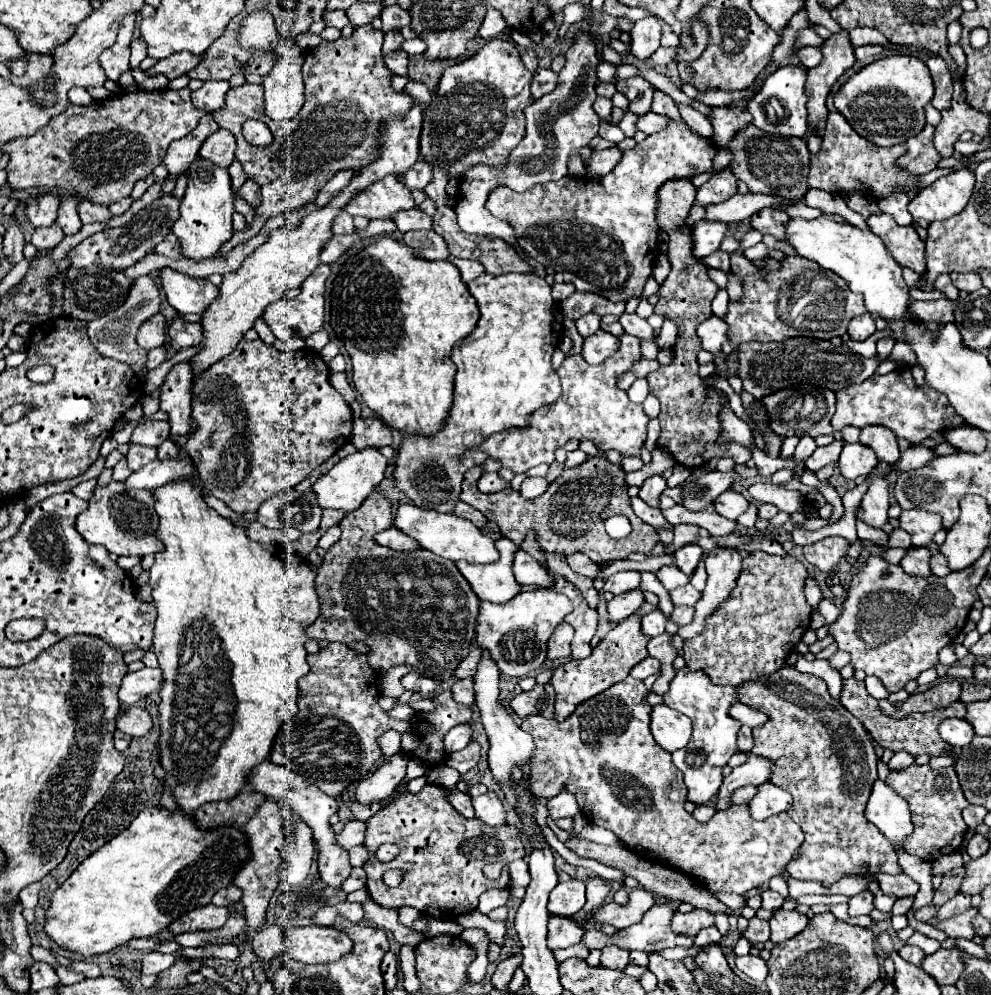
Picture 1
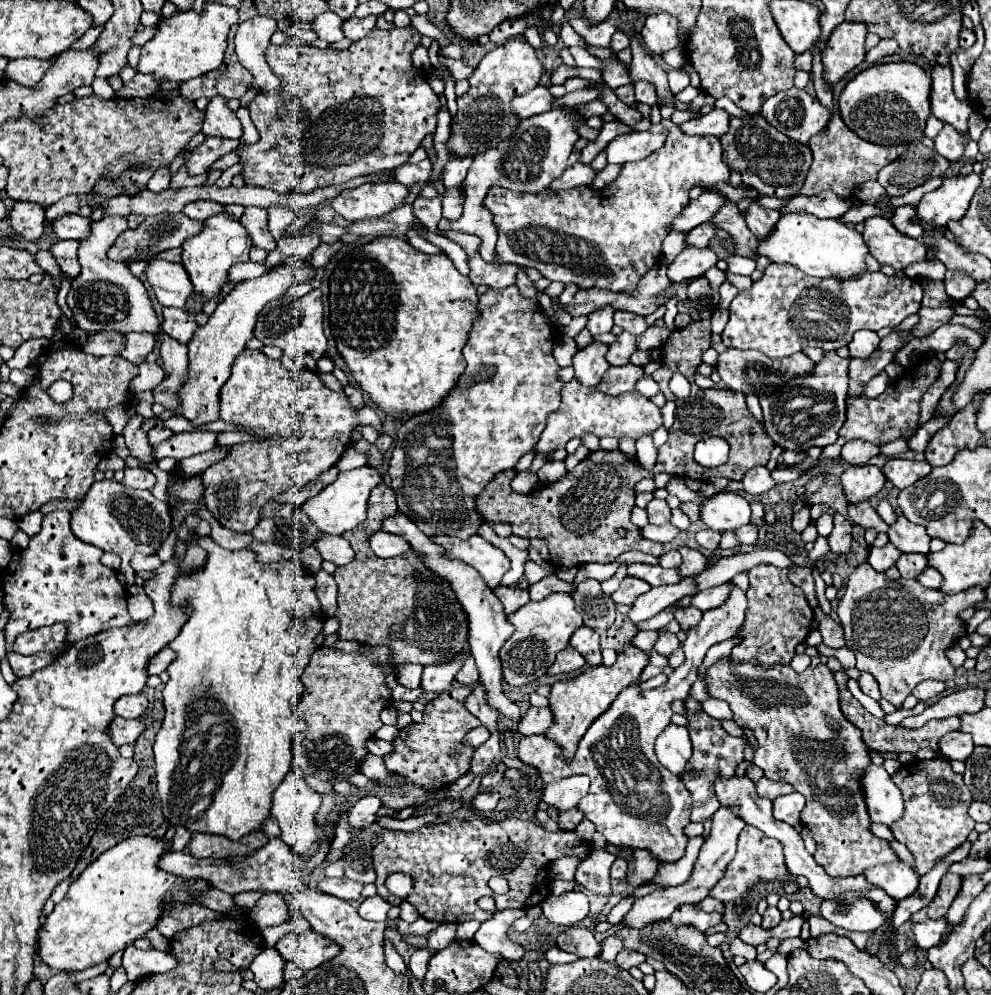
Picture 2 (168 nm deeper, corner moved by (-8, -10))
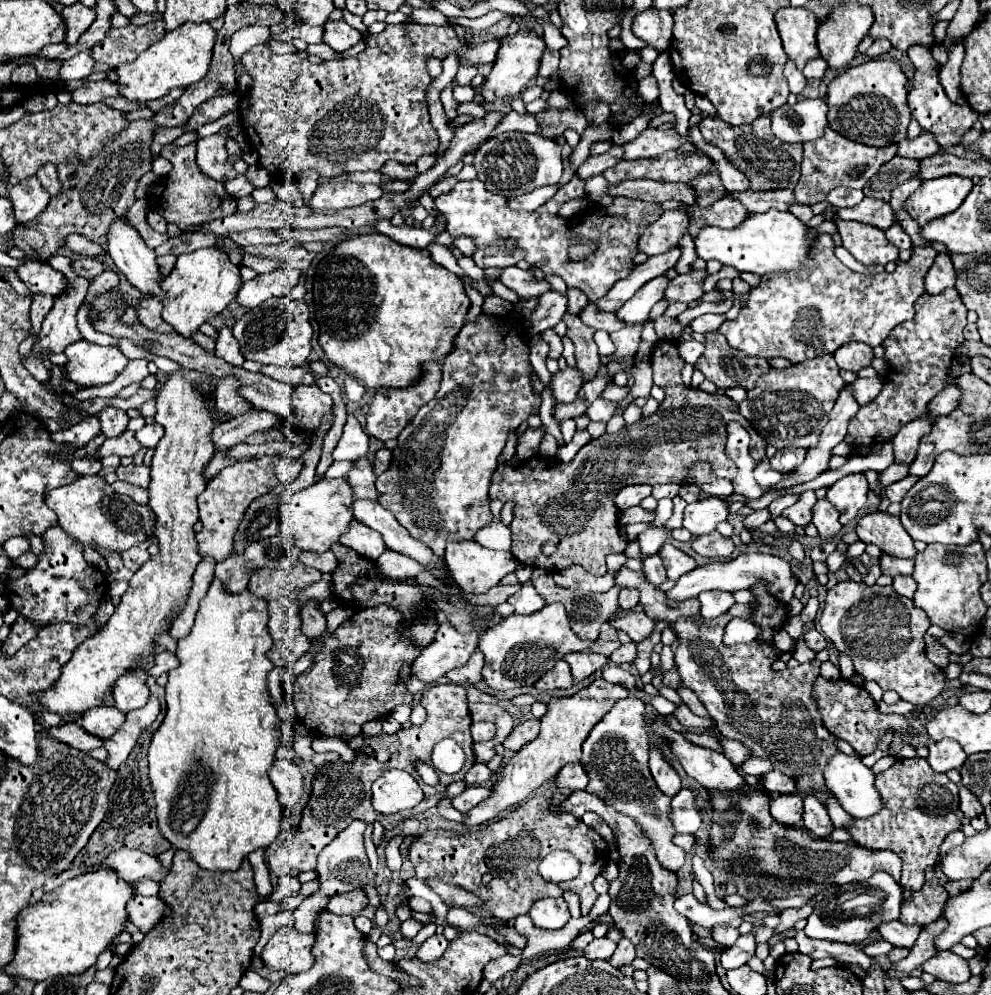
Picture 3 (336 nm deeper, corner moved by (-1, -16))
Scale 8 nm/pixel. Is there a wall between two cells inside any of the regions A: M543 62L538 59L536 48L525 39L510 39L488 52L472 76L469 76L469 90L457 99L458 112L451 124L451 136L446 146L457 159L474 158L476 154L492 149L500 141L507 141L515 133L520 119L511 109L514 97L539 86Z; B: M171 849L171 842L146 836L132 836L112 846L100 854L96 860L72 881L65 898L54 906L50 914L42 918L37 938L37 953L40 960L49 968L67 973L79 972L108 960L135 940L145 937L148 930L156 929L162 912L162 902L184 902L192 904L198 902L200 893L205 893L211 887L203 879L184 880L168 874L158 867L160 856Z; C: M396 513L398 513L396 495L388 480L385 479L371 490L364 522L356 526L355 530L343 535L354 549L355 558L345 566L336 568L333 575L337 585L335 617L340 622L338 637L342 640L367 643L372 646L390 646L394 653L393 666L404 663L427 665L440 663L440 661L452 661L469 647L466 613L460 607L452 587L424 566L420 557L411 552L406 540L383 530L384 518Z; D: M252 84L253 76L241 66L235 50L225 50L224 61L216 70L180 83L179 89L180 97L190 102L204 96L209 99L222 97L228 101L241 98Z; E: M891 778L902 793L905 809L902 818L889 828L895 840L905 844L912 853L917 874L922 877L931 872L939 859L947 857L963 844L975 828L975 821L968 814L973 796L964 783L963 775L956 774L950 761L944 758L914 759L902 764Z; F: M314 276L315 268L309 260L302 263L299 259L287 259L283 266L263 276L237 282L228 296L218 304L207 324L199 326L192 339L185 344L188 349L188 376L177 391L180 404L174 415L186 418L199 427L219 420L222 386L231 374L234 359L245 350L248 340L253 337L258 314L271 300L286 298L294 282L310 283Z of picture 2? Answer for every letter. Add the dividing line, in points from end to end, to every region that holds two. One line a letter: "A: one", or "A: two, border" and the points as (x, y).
A: one
B: one
C: two, border (382, 530), (378, 529), (368, 539), (374, 553), (380, 557), (391, 557), (410, 552)
D: one
E: one
F: one

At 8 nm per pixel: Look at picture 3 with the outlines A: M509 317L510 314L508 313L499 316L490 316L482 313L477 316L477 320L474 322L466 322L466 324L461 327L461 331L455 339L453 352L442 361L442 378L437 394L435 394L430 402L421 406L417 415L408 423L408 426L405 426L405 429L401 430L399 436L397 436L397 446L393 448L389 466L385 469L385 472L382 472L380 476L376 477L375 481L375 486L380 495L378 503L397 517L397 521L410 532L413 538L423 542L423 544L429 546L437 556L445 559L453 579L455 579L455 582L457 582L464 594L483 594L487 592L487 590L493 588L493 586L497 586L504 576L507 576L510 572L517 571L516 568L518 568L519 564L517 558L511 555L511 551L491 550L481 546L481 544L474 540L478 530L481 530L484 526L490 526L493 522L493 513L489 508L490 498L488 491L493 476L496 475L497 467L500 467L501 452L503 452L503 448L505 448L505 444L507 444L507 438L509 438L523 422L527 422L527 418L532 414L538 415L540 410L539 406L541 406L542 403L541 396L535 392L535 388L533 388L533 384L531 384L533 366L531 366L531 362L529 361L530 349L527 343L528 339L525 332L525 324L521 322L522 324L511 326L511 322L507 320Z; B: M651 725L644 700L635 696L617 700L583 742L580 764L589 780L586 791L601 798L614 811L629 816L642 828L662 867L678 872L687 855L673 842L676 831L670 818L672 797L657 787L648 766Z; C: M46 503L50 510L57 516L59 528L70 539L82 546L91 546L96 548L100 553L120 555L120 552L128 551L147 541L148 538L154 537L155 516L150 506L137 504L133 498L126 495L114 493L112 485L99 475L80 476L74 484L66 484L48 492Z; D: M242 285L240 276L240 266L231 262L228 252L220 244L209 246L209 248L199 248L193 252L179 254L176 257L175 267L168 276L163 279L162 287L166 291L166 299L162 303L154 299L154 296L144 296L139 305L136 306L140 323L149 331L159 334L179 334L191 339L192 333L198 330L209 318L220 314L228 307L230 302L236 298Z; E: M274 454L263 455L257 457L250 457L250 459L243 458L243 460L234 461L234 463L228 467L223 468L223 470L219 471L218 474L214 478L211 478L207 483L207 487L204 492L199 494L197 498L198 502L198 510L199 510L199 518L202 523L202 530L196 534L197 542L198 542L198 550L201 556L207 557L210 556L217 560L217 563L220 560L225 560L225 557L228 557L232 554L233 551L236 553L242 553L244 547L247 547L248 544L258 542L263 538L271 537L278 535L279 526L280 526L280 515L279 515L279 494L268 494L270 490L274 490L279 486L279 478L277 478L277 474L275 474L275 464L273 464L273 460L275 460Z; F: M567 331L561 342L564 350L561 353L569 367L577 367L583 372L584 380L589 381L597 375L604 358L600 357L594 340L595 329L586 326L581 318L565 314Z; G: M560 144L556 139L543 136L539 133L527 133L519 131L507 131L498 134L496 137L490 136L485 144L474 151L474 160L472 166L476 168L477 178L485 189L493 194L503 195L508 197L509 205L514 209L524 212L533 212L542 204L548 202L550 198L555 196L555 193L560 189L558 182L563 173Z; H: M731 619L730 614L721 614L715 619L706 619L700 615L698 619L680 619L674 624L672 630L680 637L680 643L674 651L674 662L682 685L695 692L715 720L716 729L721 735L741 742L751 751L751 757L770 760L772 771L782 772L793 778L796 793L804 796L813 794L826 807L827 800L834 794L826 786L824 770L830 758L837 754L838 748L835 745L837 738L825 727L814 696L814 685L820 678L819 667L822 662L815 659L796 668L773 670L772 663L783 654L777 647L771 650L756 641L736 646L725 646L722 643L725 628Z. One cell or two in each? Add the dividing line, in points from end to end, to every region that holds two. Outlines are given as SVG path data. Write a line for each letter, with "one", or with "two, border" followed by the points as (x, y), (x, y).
A: two, border (473, 539), (450, 541), (444, 548), (443, 557)
B: one
C: one
D: two, border (162, 303), (161, 316), (176, 333)
E: two, border (267, 494), (257, 497), (244, 511), (233, 538), (234, 550)
F: two, border (565, 336), (573, 344), (577, 366)
G: two, border (557, 184), (541, 185), (521, 195), (508, 197)
H: one

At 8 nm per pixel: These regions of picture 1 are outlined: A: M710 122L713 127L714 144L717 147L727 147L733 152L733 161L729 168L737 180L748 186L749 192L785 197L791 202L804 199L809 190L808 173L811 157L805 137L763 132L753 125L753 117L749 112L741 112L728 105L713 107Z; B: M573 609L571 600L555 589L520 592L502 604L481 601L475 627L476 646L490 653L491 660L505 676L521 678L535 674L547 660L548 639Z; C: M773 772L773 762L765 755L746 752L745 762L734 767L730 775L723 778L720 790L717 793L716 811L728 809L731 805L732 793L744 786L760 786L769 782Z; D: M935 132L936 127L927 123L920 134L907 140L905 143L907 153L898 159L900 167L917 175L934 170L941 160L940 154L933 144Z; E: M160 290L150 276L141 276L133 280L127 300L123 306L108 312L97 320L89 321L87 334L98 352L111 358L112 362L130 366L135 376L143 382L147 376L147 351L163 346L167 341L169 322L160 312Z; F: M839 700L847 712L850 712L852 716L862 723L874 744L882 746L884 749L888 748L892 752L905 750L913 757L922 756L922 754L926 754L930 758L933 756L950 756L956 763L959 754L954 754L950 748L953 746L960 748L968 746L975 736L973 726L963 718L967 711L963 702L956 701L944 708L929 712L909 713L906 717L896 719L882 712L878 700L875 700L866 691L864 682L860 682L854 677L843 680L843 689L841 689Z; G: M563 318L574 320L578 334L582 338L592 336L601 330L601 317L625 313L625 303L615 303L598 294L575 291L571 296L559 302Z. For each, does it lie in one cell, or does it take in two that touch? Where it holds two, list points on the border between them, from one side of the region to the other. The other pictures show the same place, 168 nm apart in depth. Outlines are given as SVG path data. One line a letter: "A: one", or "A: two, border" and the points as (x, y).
A: two, border (752, 125), (748, 124), (742, 128), (726, 144), (727, 146)
B: one
C: one
D: one
E: two, border (159, 313), (151, 315), (136, 332), (136, 341), (147, 350)
F: two, border (962, 717), (948, 717), (937, 728), (941, 738), (952, 746)
G: two, border (600, 317), (595, 312), (589, 312), (574, 320)

